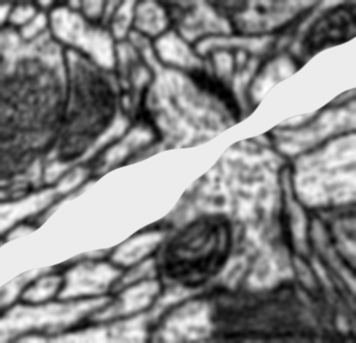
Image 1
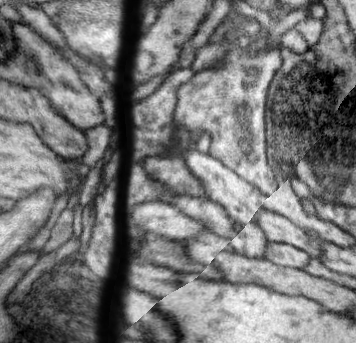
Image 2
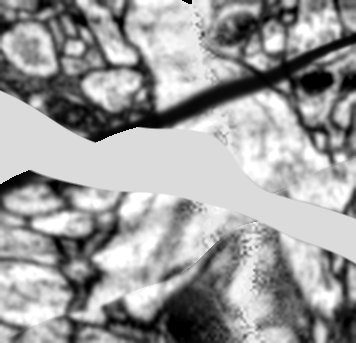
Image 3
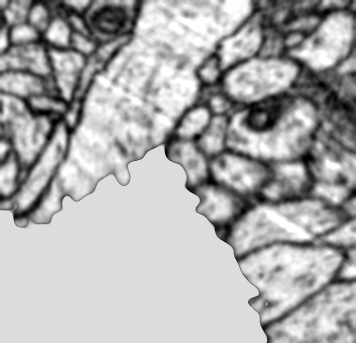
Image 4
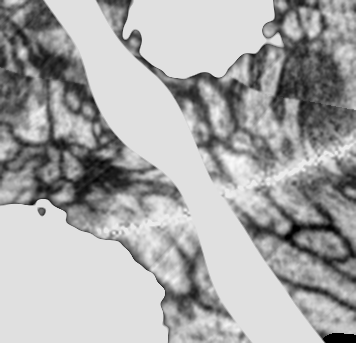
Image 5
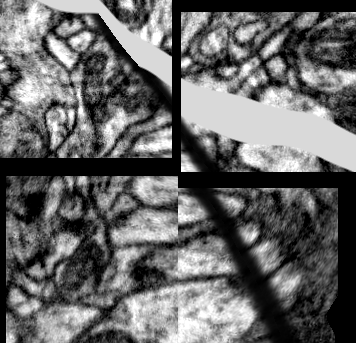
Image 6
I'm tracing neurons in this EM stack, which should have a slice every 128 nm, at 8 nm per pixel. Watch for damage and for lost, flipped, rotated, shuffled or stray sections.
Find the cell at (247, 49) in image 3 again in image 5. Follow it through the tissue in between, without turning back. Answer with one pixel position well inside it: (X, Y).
(291, 27)

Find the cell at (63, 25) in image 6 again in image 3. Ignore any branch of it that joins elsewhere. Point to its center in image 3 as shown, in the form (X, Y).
(274, 36)

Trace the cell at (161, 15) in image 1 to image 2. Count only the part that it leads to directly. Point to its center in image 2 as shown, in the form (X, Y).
(181, 16)

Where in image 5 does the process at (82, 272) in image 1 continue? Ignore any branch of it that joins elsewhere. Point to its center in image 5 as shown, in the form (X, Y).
(257, 206)

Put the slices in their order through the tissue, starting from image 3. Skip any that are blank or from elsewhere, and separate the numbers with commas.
3, 4, 6, 5, 2, 1

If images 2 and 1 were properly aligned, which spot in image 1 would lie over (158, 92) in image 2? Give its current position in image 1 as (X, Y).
(153, 51)

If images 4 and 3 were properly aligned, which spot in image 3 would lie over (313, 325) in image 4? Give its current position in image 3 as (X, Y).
(40, 339)

